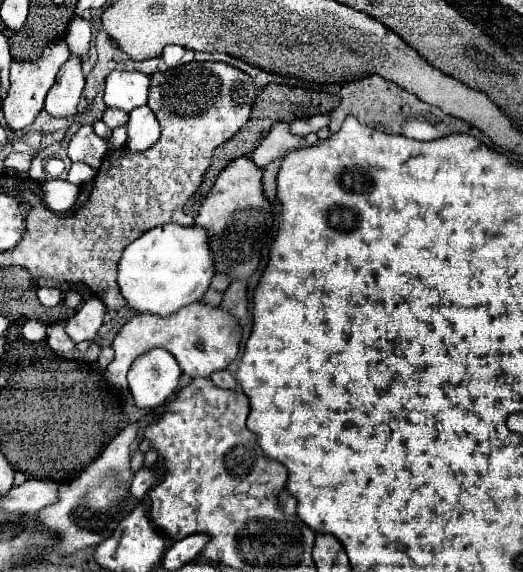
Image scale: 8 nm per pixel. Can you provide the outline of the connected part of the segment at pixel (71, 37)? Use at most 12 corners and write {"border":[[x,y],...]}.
{"border":[[75,17],[65,35],[69,53],[81,61],[91,47],[91,21]]}

